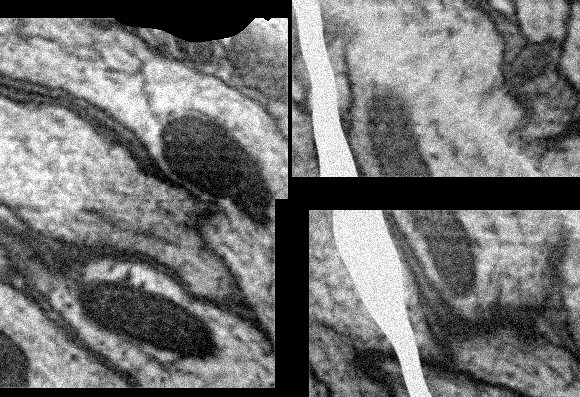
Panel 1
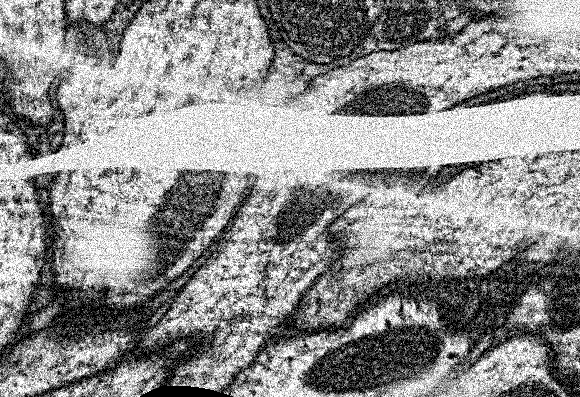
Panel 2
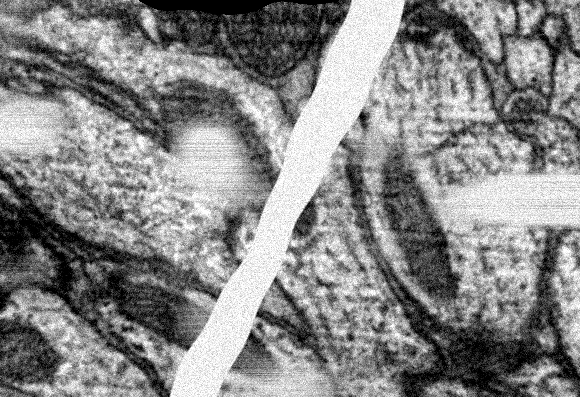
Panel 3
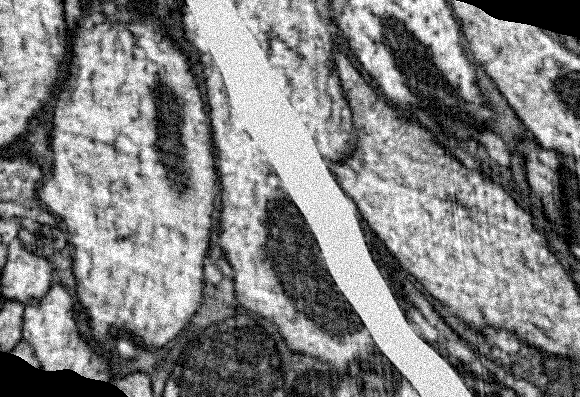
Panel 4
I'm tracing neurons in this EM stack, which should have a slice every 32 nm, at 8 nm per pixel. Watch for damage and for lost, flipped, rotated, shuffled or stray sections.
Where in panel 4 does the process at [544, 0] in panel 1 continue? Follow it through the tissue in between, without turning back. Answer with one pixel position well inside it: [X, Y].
[25, 276]

